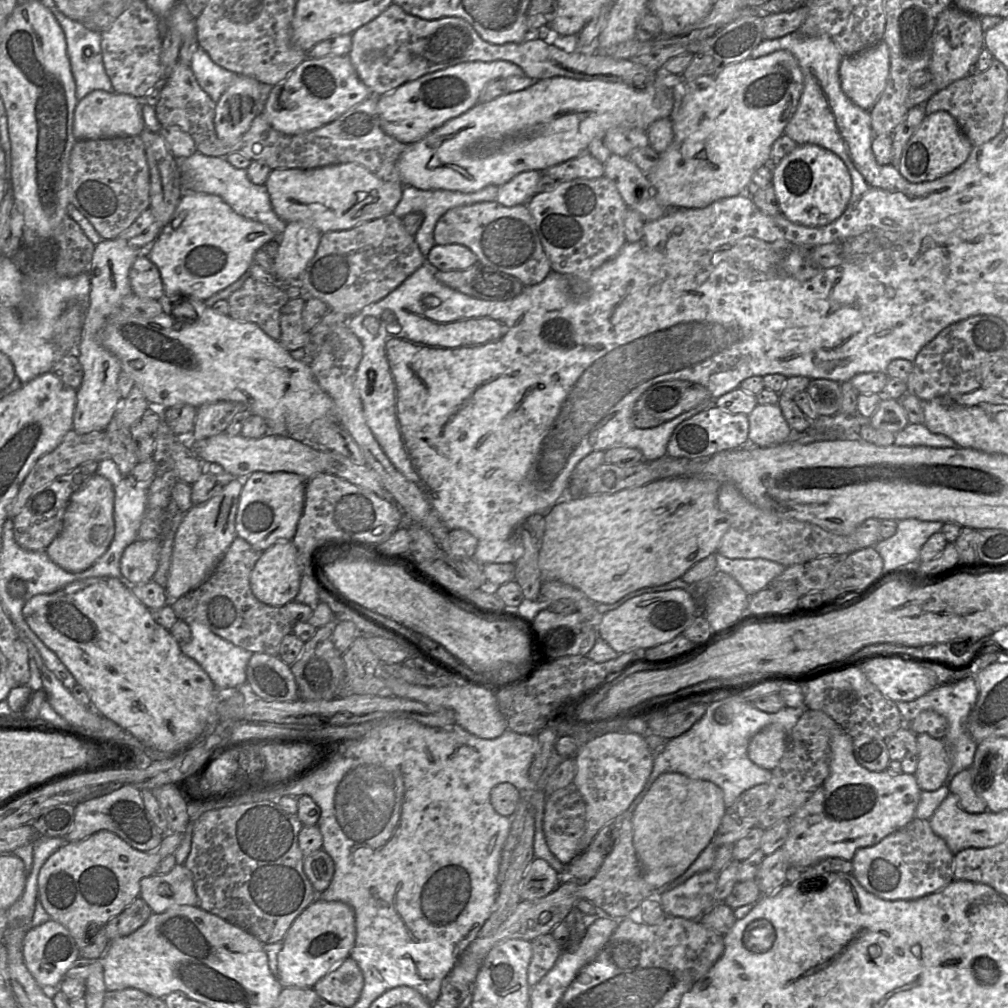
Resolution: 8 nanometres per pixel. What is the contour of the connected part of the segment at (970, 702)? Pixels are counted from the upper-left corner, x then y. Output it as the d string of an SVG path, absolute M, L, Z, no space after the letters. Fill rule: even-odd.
M967 676L959 681L939 684L927 694L909 702L896 702L904 720L904 724L912 721L919 713L925 710L933 710L944 716L948 722L948 732L945 742L951 751L951 767L947 783L959 772L972 766L977 749L977 743L972 739L967 730L968 717L978 699L978 685L974 676Z

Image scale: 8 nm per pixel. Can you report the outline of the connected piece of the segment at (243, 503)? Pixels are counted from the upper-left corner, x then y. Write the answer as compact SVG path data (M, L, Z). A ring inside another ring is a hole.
M255 471L243 479L236 512L237 536L265 551L279 540L292 540L302 515L307 480L296 473Z

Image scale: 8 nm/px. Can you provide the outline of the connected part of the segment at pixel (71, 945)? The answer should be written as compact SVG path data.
M52 919L31 928L25 935L21 950L28 971L41 988L58 989L67 971L79 958L78 947L70 932Z

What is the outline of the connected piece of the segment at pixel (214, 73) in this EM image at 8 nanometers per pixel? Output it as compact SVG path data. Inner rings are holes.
M200 47L192 56L190 68L201 89L215 103L239 76L215 64Z

